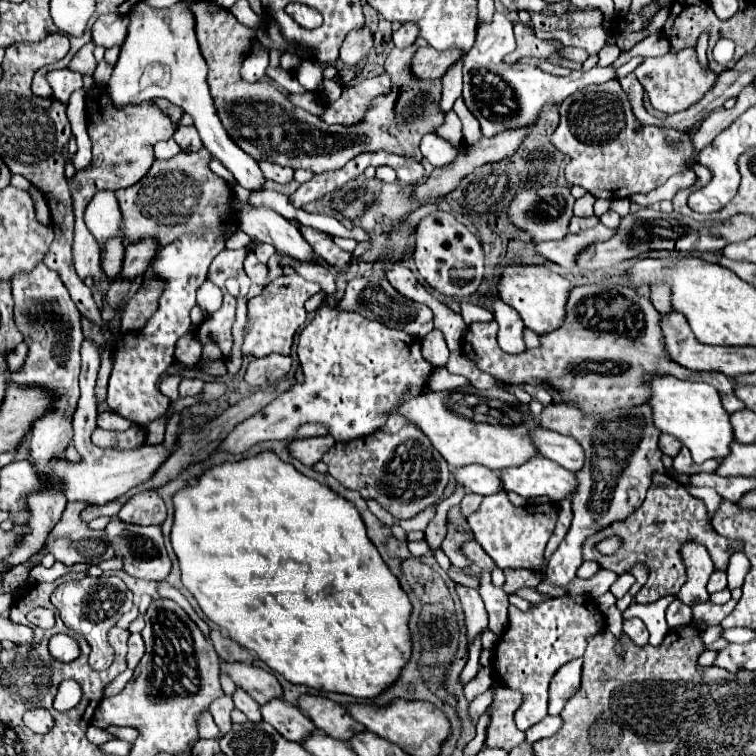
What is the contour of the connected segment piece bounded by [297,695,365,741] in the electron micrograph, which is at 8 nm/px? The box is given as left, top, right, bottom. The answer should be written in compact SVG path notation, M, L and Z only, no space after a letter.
M301 695L297 701L299 709L315 723L315 727L335 739L347 741L351 735L363 731L365 727L351 719L343 705L315 695Z

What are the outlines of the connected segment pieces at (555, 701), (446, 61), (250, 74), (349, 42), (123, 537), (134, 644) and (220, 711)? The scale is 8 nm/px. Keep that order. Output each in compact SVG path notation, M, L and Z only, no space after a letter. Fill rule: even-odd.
M573 659L553 675L549 687L549 715L559 715L565 703L577 693L581 685L581 665L583 659Z
M419 47L411 67L413 67L413 73L421 79L435 79L435 77L441 77L447 71L447 67L455 63L457 59L459 59L457 49L439 53L433 47Z
M249 55L241 65L241 79L253 83L265 77L269 67L269 55Z
M363 25L363 27L359 27L359 29L353 29L347 37L345 37L345 41L343 41L343 45L341 45L341 55L339 55L339 59L347 65L347 67L351 67L351 65L359 65L367 55L369 55L369 51L373 49L373 33L371 33L371 29L367 27L367 25Z
M111 519L105 527L105 537L107 543L115 549L115 557L123 561L125 573L129 573L135 579L145 579L145 581L163 581L169 571L171 571L171 559L167 557L165 545L163 545L163 535L161 527L157 525L133 525L125 523L119 519Z
M137 633L137 635L131 635L129 637L129 651L127 651L127 667L129 669L135 669L139 659L143 657L143 637Z
M221 697L211 705L211 713L217 713L217 725L221 729L221 735L225 735L231 729L231 711L233 711L233 699L231 697Z

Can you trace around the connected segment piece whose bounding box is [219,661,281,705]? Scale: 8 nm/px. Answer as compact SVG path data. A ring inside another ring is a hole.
M221 661L219 671L227 673L233 679L233 683L247 691L259 705L267 703L273 697L281 697L281 685L277 677L271 671L261 669L253 663Z

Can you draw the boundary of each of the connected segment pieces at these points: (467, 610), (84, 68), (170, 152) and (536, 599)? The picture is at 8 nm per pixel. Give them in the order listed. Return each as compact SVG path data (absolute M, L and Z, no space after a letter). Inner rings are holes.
M455 585L455 591L459 595L463 613L465 613L465 625L467 625L467 645L475 641L475 637L487 629L487 611L479 591L471 591L463 585Z
M87 43L83 45L71 59L69 63L69 71L77 71L77 73L87 73L87 75L93 75L93 69L97 67L97 61L93 57L93 49L95 49L95 43Z
M173 139L155 143L155 157L157 157L157 159L169 159L169 157L177 155L179 151L181 151L181 147L179 147Z
M522 587L518 589L515 594L526 599L530 603L539 603L551 599L548 595L537 592L535 587Z

